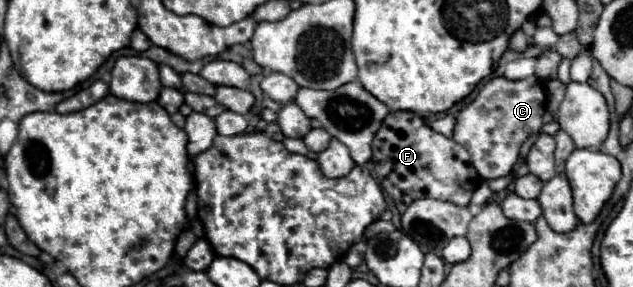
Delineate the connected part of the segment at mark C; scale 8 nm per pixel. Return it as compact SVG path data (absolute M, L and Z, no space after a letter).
M529 76L517 82L511 82L507 78L491 78L479 90L477 98L459 112L453 140L467 148L481 178L501 178L513 170L515 162L519 160L523 142L543 126L543 112L545 86L537 76Z

